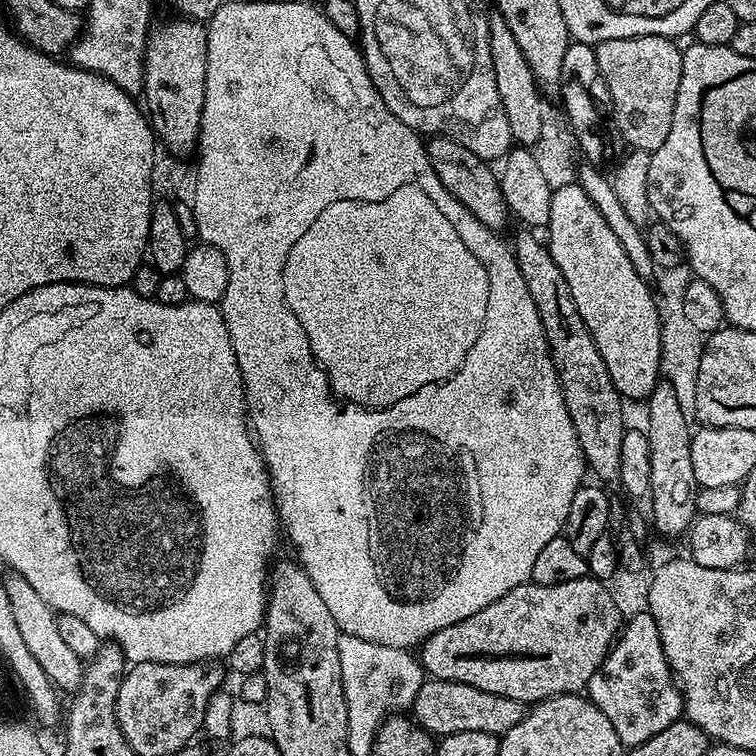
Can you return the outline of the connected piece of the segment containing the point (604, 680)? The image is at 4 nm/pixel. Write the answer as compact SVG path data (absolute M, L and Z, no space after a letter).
M648 611L623 621L616 643L606 654L604 663L594 670L586 695L594 706L598 706L598 710L602 710L602 714L606 714L606 718L610 718L610 726L614 726L614 734L618 734L625 749L637 748L681 719L684 698L662 650L658 622L654 622Z

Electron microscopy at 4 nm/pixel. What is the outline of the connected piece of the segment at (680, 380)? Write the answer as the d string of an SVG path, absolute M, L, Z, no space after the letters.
M686 264L678 267L659 268L654 277L654 294L657 298L660 320L661 369L667 383L675 390L675 397L681 403L683 412L689 418L693 417L696 411L694 394L697 368L706 339L702 332L694 329L694 326L687 321L686 314L683 312L683 295L691 279L691 268Z

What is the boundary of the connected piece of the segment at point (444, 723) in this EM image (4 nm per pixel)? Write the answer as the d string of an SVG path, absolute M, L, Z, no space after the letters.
M428 678L412 702L410 716L436 738L462 730L482 730L501 737L522 722L525 711L526 706L520 700L502 698L502 694L490 694L490 690L478 690L478 686L466 686L462 682Z

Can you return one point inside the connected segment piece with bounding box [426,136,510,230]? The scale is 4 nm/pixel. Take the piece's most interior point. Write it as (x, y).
(471, 180)

